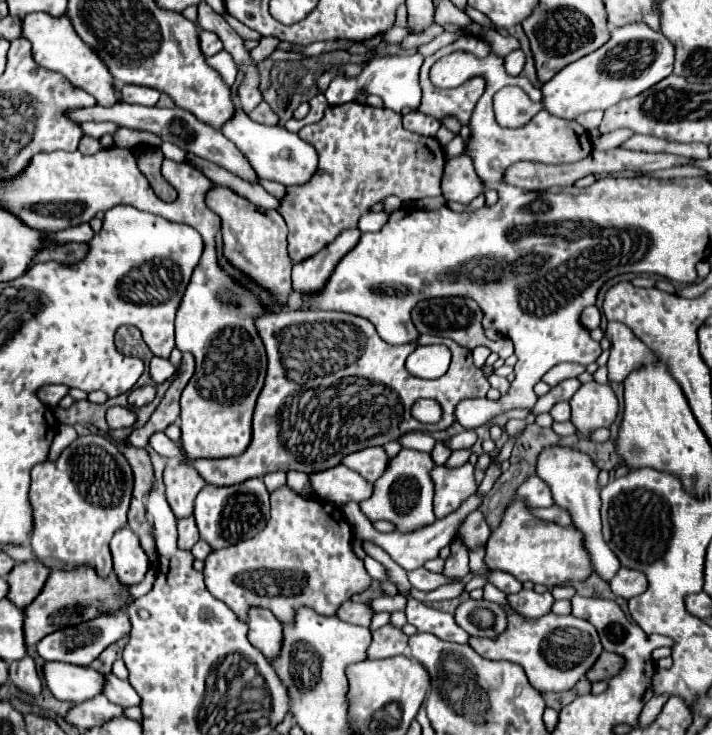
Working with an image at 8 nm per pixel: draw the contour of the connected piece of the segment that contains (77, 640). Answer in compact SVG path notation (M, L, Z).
M118 608L114 612L88 620L86 624L78 624L72 628L62 628L58 632L52 632L52 634L44 636L36 648L44 660L68 662L68 664L76 664L76 666L90 666L100 656L102 650L106 650L110 644L118 642L124 636L130 636L130 620L128 620L126 612L122 608Z

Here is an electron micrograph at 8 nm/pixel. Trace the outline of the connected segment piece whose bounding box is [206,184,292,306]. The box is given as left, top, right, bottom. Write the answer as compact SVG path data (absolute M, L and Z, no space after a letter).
M214 184L206 192L206 206L220 216L224 258L236 270L248 276L254 284L268 290L276 304L284 306L288 294L292 292L292 286L290 286L292 262L286 252L288 228L284 218L276 210L262 210L260 206L252 204L248 198L236 194L232 188L222 184Z

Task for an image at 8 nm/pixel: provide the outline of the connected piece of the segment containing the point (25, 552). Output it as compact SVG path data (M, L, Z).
M4 546L4 552L8 552L14 558L16 564L26 562L26 560L36 560L36 556L34 556L30 546Z

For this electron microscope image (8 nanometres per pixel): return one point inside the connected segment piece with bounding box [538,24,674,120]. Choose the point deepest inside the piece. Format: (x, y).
(635, 58)

